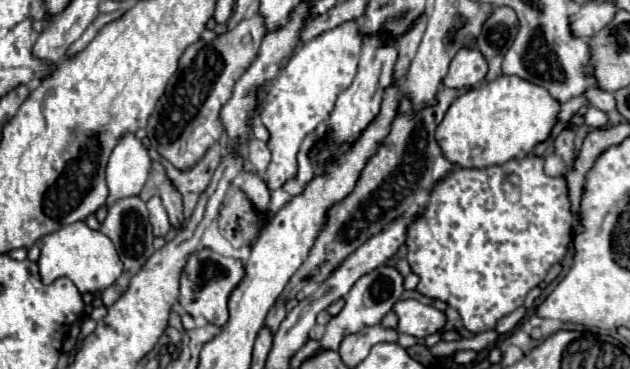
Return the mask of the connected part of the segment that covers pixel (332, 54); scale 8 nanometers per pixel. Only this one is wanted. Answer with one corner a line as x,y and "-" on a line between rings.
344,22
328,32
322,32
320,36
316,36
314,40
302,44
286,62
284,68
280,68
280,72
276,74
276,78
268,84
268,96
266,102
262,106
262,122
270,132
270,152
272,152
272,162
268,166
266,172
266,184
270,186
270,190
276,190
282,186
282,182
286,182
286,178
294,178
296,174
296,154
298,148
302,144
302,140
314,132
314,128
326,120
334,108
336,96
346,90
346,86
350,86
350,82
354,80
356,74
356,66
358,66
358,58
360,58
360,48
362,48
362,32
358,30
356,22

